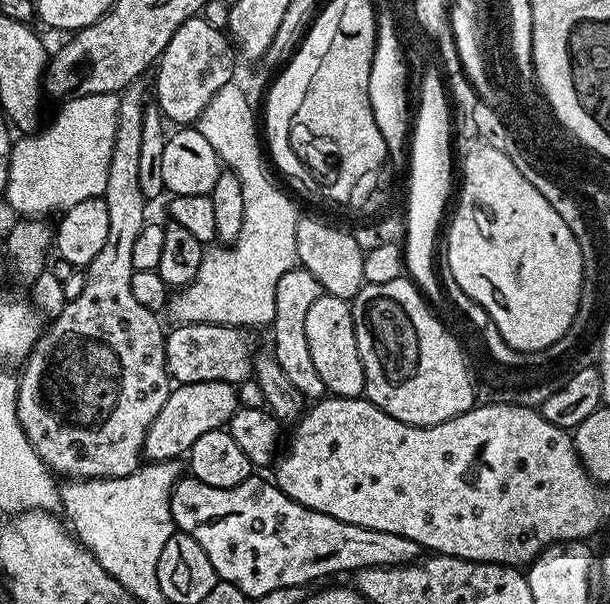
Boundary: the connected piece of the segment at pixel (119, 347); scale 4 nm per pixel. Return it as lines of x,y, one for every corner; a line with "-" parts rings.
145,78
137,79
134,83
129,83
118,95
118,120
116,121
116,137
112,145
112,157
108,165
108,185
106,186
105,201
108,205
108,241
104,241
104,249
100,249
100,253
96,253
96,257
90,263
90,266
85,268
86,284
80,297
67,301
64,309
59,315
53,316
54,323
45,328
42,334
38,336
37,342
34,343
34,348
31,349
30,355
21,364
20,370
22,375
17,376
18,380
18,400
16,401
16,409
20,417
20,425
24,429
24,433
28,437
28,441
32,441
32,449
36,449
36,453
40,457
40,461
44,461
44,465
55,476
65,477
70,481
81,481
83,479
115,479
116,477
124,477
128,473
132,473
143,462
144,456
142,446
144,445
144,437
148,433
148,429
152,425
152,421
156,421
156,413
160,413
160,409
164,409
164,401
168,401
172,390
172,380
170,374
166,371
166,336
167,332
162,331
162,323
155,312
144,309
144,305
140,305
140,301
136,301
136,296
132,293
132,273
135,271
132,265
132,245
136,245
136,237
140,237
142,228
148,222
146,216
146,207
148,200
144,197
144,193
140,193
140,144
142,143
144,134
144,113
148,106
146,100
146,82

